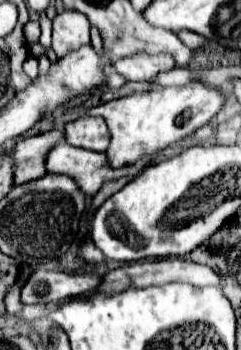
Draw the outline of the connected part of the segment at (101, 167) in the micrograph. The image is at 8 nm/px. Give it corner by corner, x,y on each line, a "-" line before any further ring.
60,143
52,147
52,151
46,155
46,173
56,173
56,175
66,175
78,183
78,187
86,195
98,193
98,189
124,175
138,175
142,171
142,165
148,163
148,157
128,165
124,169
110,169
106,165
104,153
96,153
90,149
78,149
68,143

